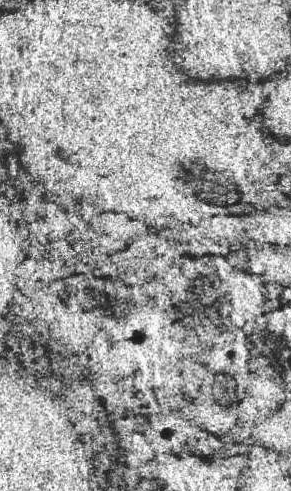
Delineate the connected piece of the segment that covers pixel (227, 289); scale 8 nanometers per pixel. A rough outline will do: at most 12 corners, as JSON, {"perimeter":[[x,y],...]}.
{"perimeter":[[260,247],[186,255],[166,269],[180,319],[204,345],[246,339],[268,279]]}

